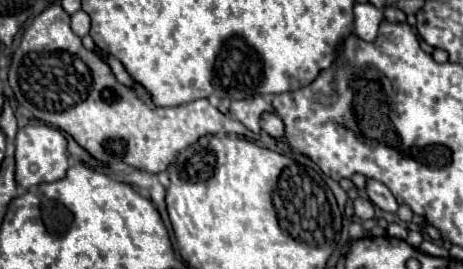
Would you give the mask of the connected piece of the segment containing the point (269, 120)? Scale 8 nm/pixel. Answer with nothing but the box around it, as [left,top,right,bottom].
[260,113,284,139]

